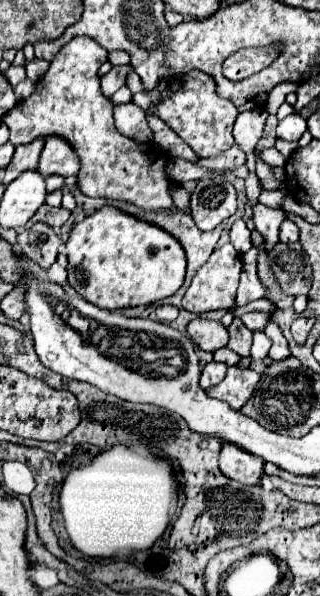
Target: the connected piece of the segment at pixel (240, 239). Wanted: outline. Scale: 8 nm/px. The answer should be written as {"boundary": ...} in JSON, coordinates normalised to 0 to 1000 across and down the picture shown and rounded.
{"boundary":[[[741,369],[722,383],[722,409],[753,423],[766,426],[778,416],[784,416],[784,389],[778,383],[766,379],[766,369]]]}

